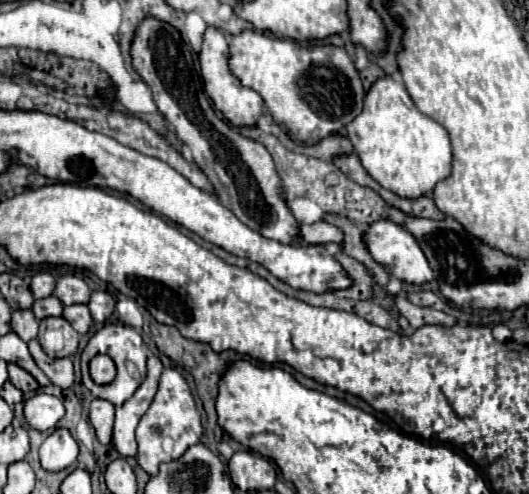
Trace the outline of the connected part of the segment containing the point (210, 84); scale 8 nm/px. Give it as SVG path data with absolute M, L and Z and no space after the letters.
M208 27L200 51L200 67L202 67L202 79L204 79L204 89L208 97L212 99L214 107L234 125L234 127L254 127L264 113L264 101L262 97L254 91L244 87L230 71L228 71L228 37L214 29Z

